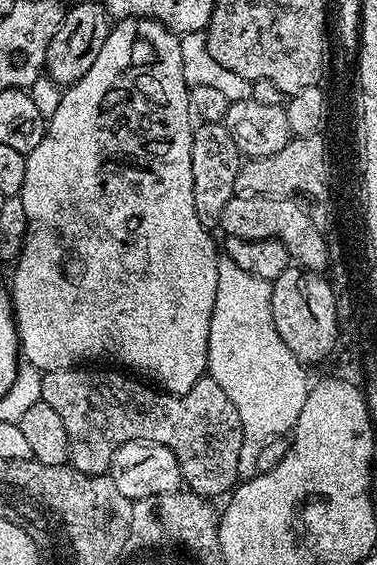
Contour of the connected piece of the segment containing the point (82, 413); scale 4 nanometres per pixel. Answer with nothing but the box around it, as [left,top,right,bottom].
[41,368,243,500]

